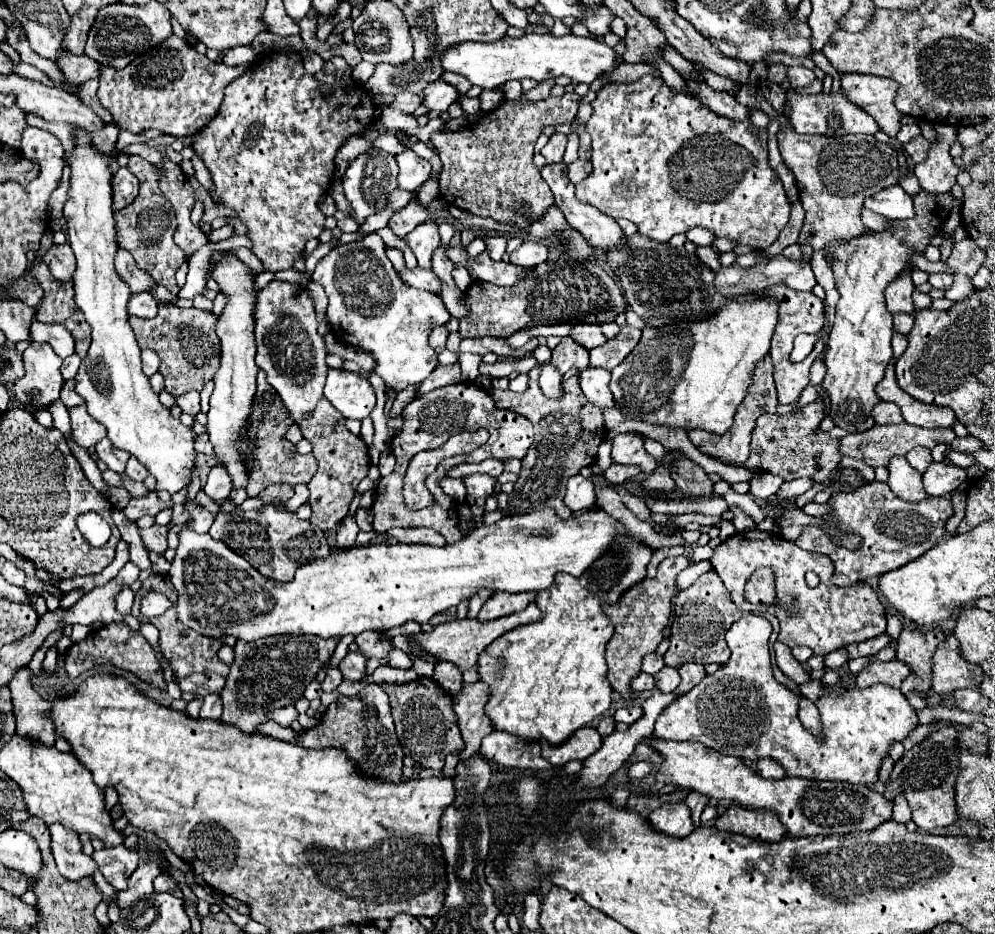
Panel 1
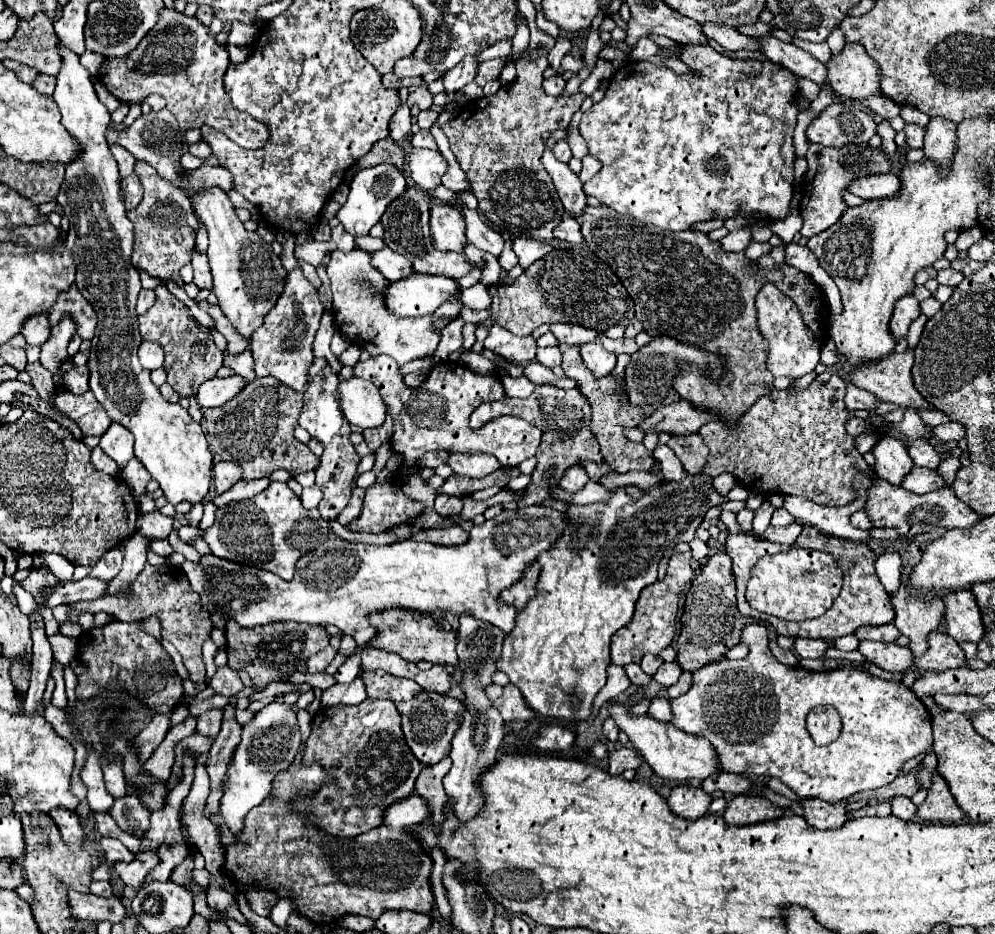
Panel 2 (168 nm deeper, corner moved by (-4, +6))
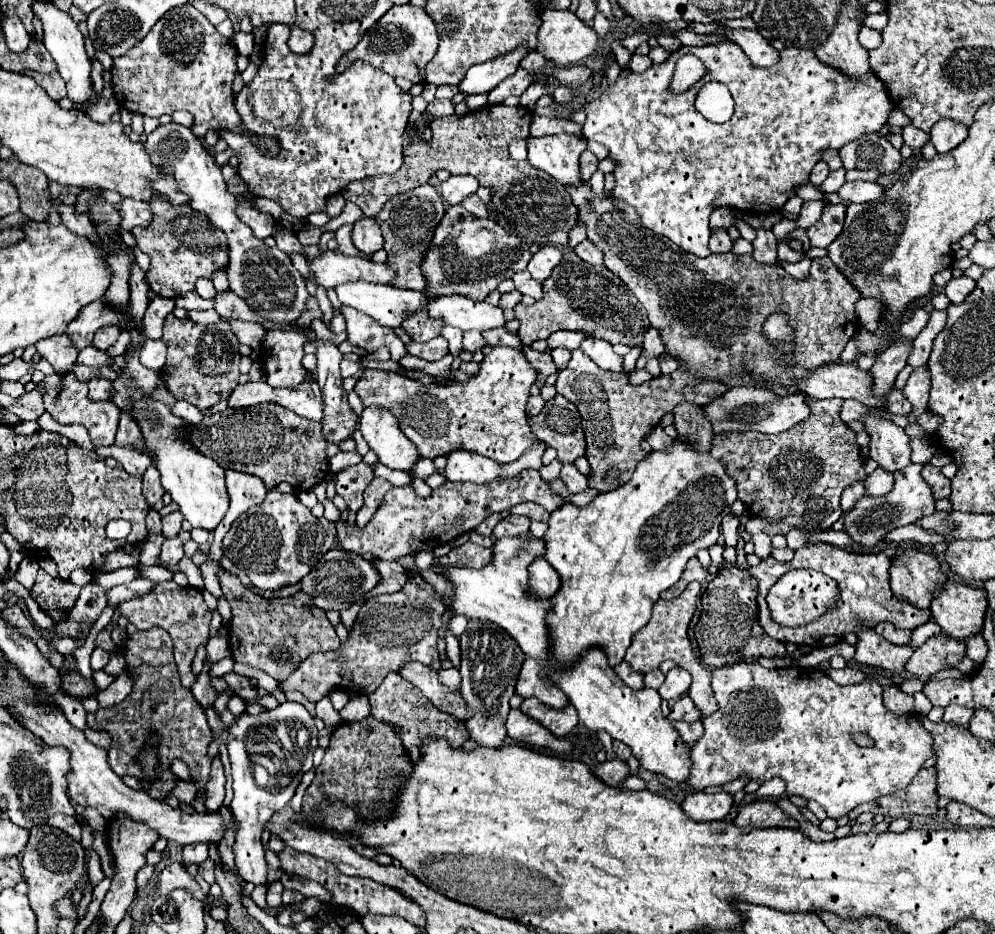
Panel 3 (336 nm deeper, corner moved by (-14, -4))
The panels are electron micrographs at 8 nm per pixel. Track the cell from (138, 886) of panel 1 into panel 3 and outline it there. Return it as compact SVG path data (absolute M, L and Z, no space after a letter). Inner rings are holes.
M198 842L192 846L184 846L182 848L182 864L202 864L208 858L208 844Z

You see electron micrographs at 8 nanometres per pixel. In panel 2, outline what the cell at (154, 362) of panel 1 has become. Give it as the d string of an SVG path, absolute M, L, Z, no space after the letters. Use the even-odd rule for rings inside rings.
M142 342L140 348L138 348L138 356L140 356L140 362L144 368L148 370L156 370L156 368L162 368L164 364L164 352L162 352L162 346L156 344L156 342Z

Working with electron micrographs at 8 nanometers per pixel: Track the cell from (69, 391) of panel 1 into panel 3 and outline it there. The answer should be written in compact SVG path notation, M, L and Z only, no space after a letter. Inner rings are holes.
M92 378L88 382L88 388L90 388L88 398L92 398L92 400L108 400L110 392L112 392L110 380L106 380L106 378Z

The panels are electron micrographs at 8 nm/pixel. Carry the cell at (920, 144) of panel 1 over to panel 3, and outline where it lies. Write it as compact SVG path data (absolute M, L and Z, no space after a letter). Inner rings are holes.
M904 126L902 136L904 136L904 144L910 146L912 150L920 150L920 148L930 140L930 134L922 132L922 130L916 128L916 126Z

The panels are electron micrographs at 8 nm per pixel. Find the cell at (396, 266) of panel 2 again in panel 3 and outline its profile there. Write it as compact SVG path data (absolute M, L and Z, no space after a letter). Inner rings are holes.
M332 250L320 252L320 256L310 264L316 282L322 284L326 290L344 282L366 280L374 284L392 284L392 268L386 262L372 262L364 258L350 258L336 254Z

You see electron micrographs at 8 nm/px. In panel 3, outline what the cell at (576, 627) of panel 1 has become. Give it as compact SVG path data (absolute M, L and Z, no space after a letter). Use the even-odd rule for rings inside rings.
M676 438L674 448L668 452L650 452L642 460L632 478L614 492L598 494L588 506L564 504L550 514L544 558L560 574L562 586L550 598L552 608L546 614L546 628L550 636L548 662L540 666L534 658L524 658L524 666L518 676L516 692L522 698L538 698L542 704L562 710L568 706L566 694L552 682L550 670L570 670L586 650L600 648L610 668L616 668L632 642L632 636L648 624L654 602L660 592L670 588L682 574L686 562L698 554L698 550L710 550L720 534L720 520L730 512L736 500L736 484L726 476L724 466L706 466L706 454L694 452L688 444Z

